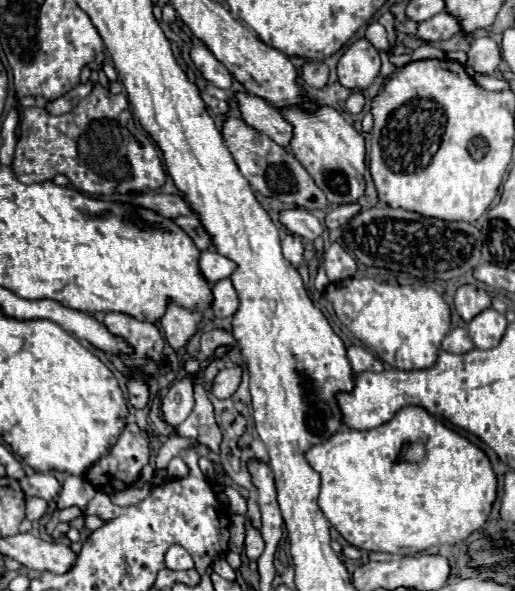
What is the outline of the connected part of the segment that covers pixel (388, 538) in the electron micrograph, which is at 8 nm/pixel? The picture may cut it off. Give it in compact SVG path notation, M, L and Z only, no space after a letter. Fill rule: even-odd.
M404 407L394 419L368 431L346 425L342 429L346 431L338 431L328 441L314 445L306 453L306 459L322 479L318 505L324 517L352 547L386 551L392 555L416 555L434 545L464 541L486 523L496 499L496 475L488 457L466 437L442 425L426 409ZM412 443L422 443L426 447L426 455L414 463L406 461L402 455Z

